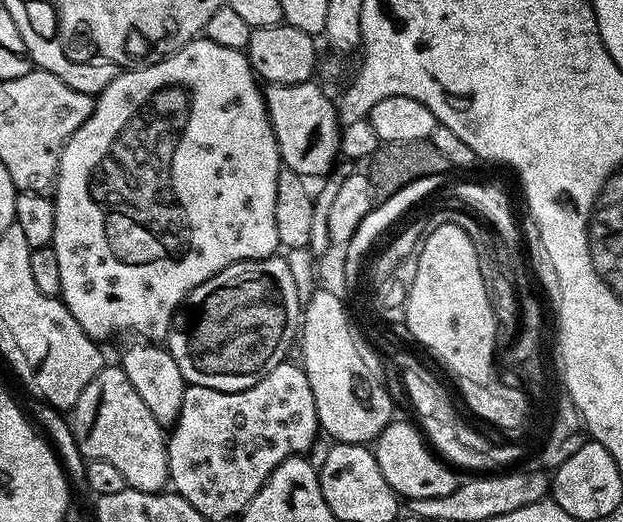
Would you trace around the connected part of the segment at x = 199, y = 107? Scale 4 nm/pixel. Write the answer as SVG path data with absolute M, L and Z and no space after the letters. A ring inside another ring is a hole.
M199 37L191 39L179 51L164 59L119 70L112 85L108 85L108 89L95 98L88 121L84 121L84 125L72 133L58 162L58 178L52 188L56 209L56 233L52 246L60 260L62 304L68 313L72 313L72 317L76 317L80 329L84 329L92 340L103 341L113 335L122 335L125 331L131 331L134 337L146 341L165 340L175 311L182 306L188 292L196 289L196 285L208 281L208 277L220 273L228 265L249 259L263 259L265 255L275 254L279 250L276 237L276 181L281 170L282 158L276 145L276 133L272 129L270 108L266 106L260 80L254 74L245 51L227 49L224 45L216 45L216 41Z

